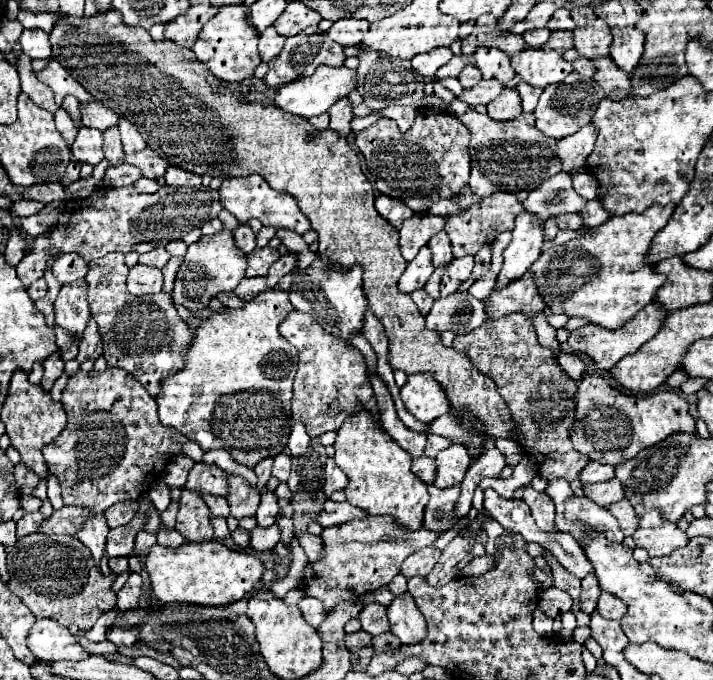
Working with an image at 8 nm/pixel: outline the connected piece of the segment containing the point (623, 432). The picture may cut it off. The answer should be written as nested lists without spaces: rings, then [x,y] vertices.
[[[584,373],[578,381],[570,439],[574,449],[592,461],[618,465],[620,461],[636,457],[638,451],[652,447],[676,431],[696,433],[696,427],[692,415],[688,413],[688,401],[674,389],[660,391],[650,397],[630,397],[614,389],[604,377],[596,373]]]

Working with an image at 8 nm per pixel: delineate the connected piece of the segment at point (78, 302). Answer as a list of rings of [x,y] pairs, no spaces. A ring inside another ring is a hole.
[[[80,279],[76,283],[62,285],[54,301],[56,325],[60,325],[66,333],[74,337],[82,337],[82,331],[88,323],[90,307],[86,301],[86,293],[88,293],[88,285],[84,279]]]

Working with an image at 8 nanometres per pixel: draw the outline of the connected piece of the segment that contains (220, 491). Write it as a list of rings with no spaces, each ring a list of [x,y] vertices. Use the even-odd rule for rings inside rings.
[[[202,461],[194,463],[194,467],[188,475],[186,489],[206,491],[216,497],[226,497],[228,495],[228,473],[216,465],[208,465]]]

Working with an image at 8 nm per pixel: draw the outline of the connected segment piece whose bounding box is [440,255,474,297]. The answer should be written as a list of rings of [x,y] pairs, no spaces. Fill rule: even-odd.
[[[462,257],[462,259],[456,259],[454,263],[448,265],[444,277],[442,277],[442,283],[440,283],[440,293],[442,297],[446,295],[452,295],[458,291],[458,287],[470,277],[474,269],[474,257]]]

